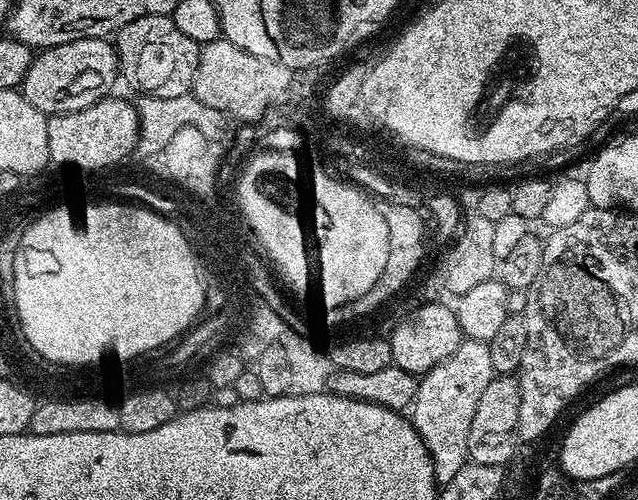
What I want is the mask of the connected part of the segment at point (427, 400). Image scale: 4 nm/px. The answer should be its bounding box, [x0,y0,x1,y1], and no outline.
[409,338,492,484]

